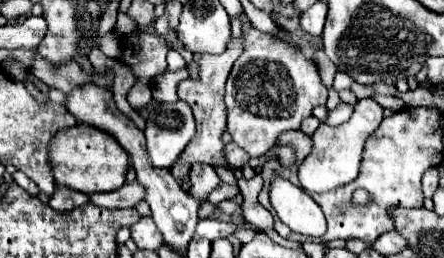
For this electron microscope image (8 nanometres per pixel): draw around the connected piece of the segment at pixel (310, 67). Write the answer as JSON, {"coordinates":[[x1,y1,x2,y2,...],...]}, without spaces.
{"coordinates":[[249,21,243,23,243,31,247,33,247,45,227,79,227,131,249,157,261,157,273,147,279,133,299,129,313,107,325,105,327,87,321,83,317,65,291,43,257,31]]}

